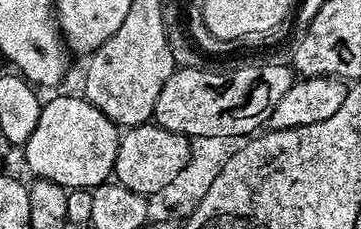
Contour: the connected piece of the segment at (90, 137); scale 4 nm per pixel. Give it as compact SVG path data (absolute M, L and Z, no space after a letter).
M63 94L60 98L51 98L42 103L43 111L37 120L37 128L33 128L33 136L21 148L21 154L27 161L35 178L48 178L53 184L62 186L67 190L82 190L94 188L108 181L114 175L117 148L119 147L120 127L109 120L97 109L92 102L82 96L70 98Z

